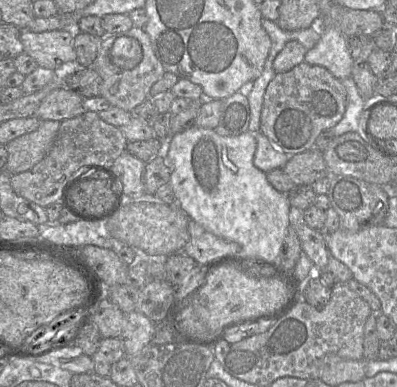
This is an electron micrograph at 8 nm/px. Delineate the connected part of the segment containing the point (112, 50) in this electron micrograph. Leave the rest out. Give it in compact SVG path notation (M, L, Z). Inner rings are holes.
M135 26L125 32L107 34L99 40L93 69L101 77L100 96L106 99L110 106L128 112L133 112L139 104L150 98L151 87L165 73L153 51L149 35L144 28Z

